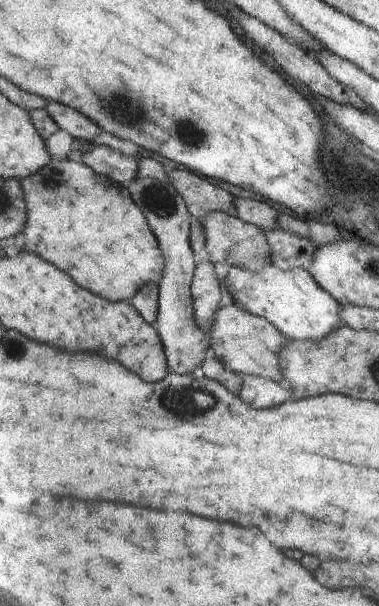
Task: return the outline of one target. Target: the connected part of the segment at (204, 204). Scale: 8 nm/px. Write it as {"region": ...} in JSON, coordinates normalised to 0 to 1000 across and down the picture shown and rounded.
{"region":[[[478,279],[446,281],[441,290],[446,304],[485,327],[512,361],[530,365],[562,348],[628,356],[628,325],[604,317],[604,310],[583,310],[573,297],[544,297],[536,289]]]}

